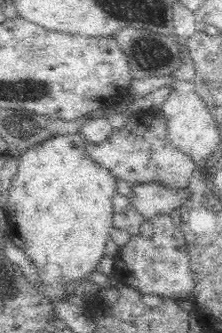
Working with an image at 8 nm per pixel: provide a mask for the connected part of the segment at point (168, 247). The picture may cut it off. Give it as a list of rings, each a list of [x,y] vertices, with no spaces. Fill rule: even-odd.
[[[170,213],[157,214],[152,223],[152,237],[144,237],[140,233],[130,236],[127,243],[118,251],[111,275],[116,277],[120,284],[131,286],[142,295],[155,294],[162,298],[191,295],[193,280],[189,268],[189,254],[180,226],[173,224]]]

